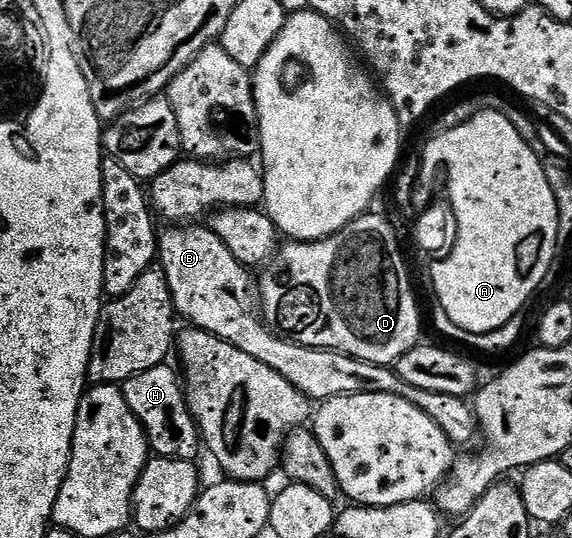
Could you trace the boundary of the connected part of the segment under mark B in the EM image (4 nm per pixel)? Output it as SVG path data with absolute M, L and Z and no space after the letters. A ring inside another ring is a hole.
M168 226L158 236L158 264L168 283L172 304L183 319L184 316L188 319L191 327L206 330L238 346L242 354L258 358L262 366L278 370L278 374L282 374L282 378L286 378L286 382L307 396L309 401L319 402L350 394L394 394L406 398L406 402L414 402L422 414L430 414L453 445L468 444L475 436L477 439L480 422L473 405L465 397L418 390L418 386L410 386L410 382L402 379L395 367L366 362L334 350L302 346L273 332L264 323L253 277L252 280L248 277L251 276L249 269L226 250L226 242L222 242L211 227L196 227L200 226Z

